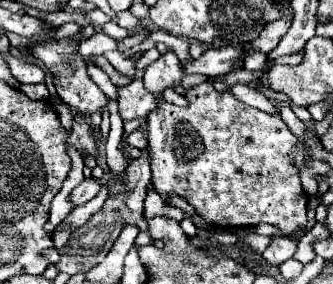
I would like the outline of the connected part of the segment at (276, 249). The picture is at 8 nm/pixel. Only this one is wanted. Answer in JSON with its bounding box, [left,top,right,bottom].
[262,235,297,266]

